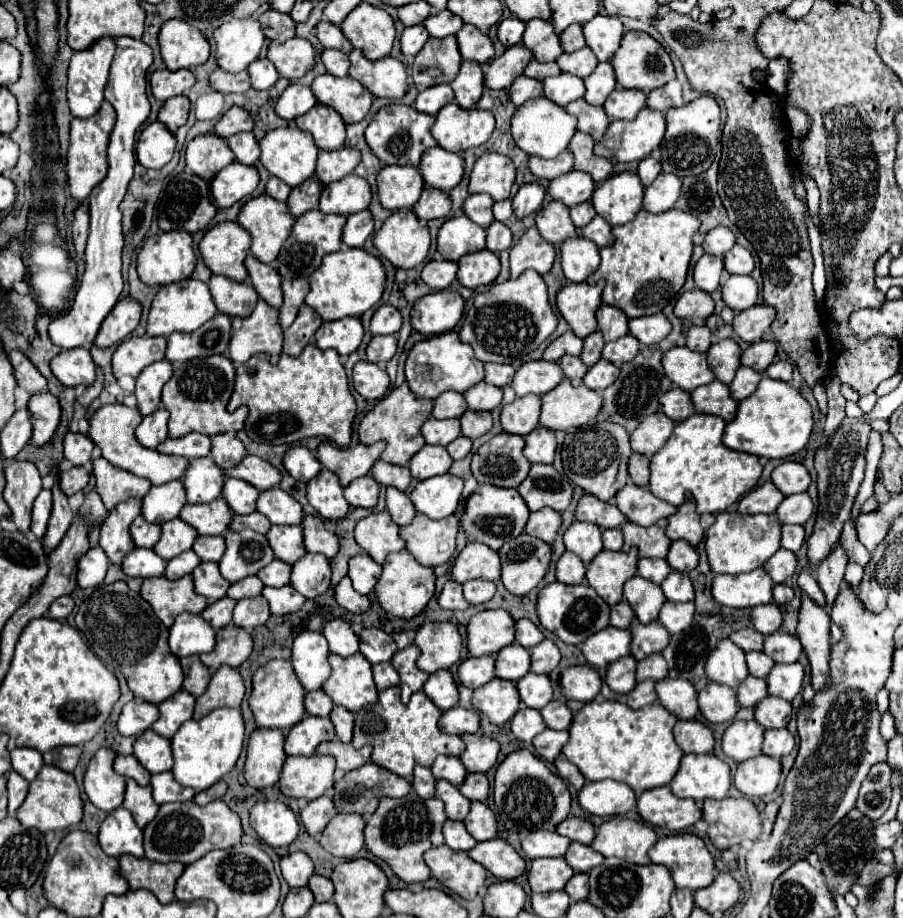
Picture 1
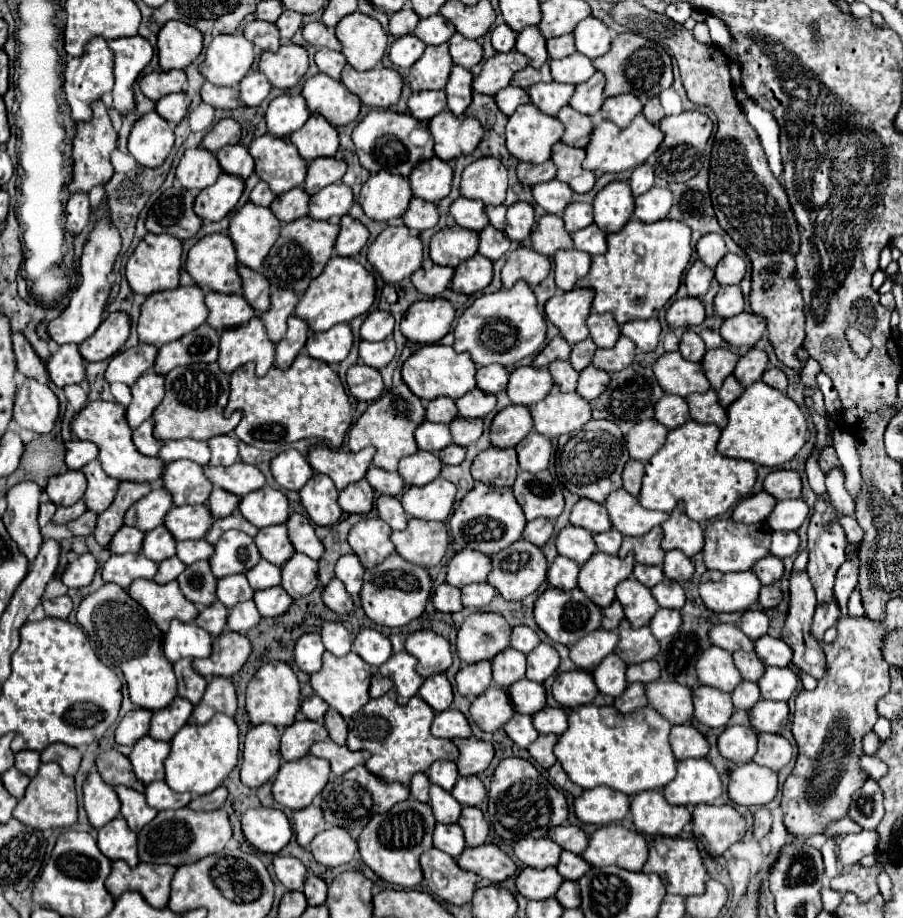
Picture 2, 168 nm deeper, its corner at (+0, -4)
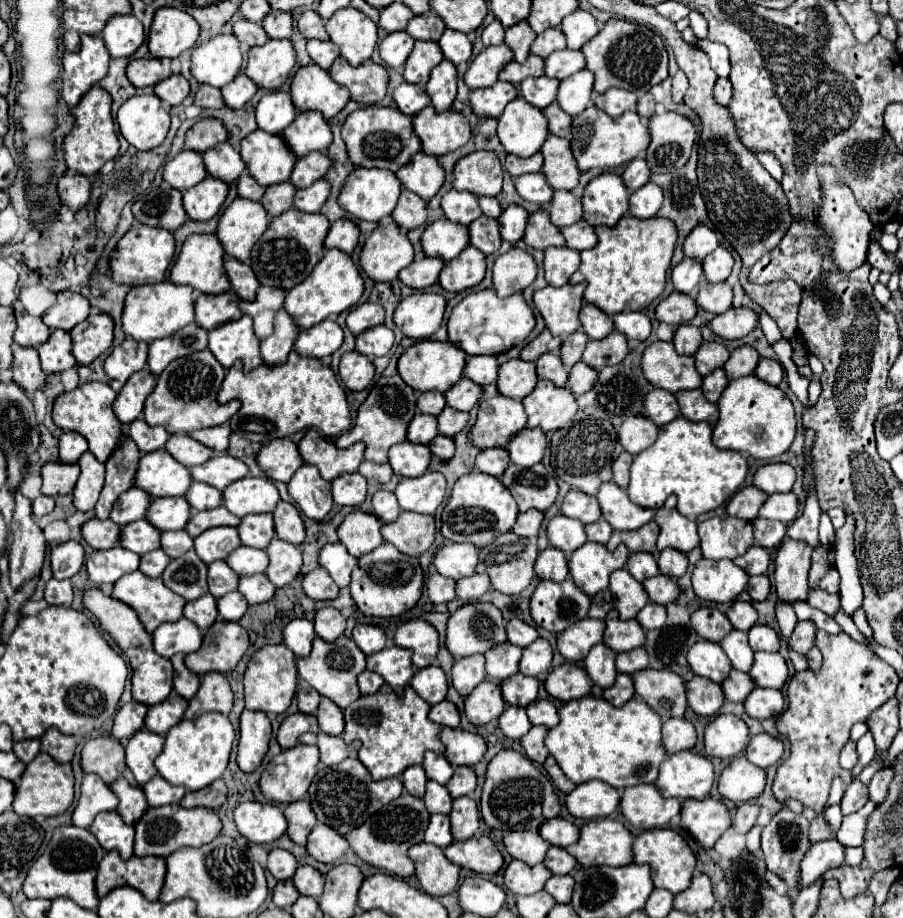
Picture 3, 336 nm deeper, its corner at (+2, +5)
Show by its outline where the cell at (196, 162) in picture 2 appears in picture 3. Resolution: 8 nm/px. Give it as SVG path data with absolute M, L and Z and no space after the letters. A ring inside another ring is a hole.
M182 150L176 158L168 160L164 166L164 180L172 188L186 192L208 176L202 154L196 150Z

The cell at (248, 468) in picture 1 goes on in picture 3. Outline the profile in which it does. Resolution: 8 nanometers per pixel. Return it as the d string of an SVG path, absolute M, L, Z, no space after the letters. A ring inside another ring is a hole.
M216 454L206 464L190 468L190 474L198 482L206 482L206 484L210 484L210 486L214 486L218 490L224 490L232 482L248 476L250 470L242 460L238 460L234 456Z

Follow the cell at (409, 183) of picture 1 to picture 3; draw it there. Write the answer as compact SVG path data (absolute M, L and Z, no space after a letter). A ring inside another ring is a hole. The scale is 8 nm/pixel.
M356 168L348 176L338 202L360 220L380 222L392 214L400 192L402 184L396 174L380 168Z

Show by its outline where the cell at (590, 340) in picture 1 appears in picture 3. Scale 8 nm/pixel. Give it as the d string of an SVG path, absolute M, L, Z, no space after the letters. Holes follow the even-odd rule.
M574 332L564 338L562 348L560 348L560 358L566 368L572 368L576 362L580 362L586 342L588 342L588 336L584 332Z

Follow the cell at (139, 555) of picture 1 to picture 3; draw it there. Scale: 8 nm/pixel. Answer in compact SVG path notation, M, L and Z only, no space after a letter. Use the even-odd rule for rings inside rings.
M116 546L112 550L94 550L86 562L88 576L98 586L114 584L120 576L138 570L138 566L140 566L140 556L122 546Z

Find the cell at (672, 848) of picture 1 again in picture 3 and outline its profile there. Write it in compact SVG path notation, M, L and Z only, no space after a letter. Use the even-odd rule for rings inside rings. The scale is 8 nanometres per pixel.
M654 828L654 830L646 830L640 836L636 836L636 840L634 840L634 862L648 864L652 868L654 886L670 890L672 894L688 890L692 884L694 870L696 870L694 852L686 844L686 840L670 828Z

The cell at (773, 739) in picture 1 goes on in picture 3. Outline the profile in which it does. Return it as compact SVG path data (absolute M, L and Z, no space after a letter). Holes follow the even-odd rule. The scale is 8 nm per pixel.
M760 732L752 736L744 752L744 756L760 768L768 768L776 764L782 758L782 754L784 754L784 744L768 732Z

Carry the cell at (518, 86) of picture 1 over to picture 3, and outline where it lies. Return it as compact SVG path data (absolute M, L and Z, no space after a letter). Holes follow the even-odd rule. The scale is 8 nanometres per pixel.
M496 82L494 86L488 88L478 88L472 90L470 94L470 104L472 110L478 116L492 116L498 118L506 104L518 96L518 88L510 82Z

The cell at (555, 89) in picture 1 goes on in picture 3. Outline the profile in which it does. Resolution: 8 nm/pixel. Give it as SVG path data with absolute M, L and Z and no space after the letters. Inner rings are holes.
M540 76L540 78L528 78L520 84L520 96L526 98L532 106L538 108L546 108L548 104L552 104L556 100L558 94L558 80L556 78L548 78L548 76Z

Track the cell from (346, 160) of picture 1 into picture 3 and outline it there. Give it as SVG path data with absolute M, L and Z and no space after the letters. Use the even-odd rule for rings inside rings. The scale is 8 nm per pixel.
M310 152L308 156L298 158L290 182L292 182L296 188L306 188L306 186L310 186L312 182L320 180L320 178L328 172L330 166L332 166L332 162L328 160L326 154L322 154L322 152Z

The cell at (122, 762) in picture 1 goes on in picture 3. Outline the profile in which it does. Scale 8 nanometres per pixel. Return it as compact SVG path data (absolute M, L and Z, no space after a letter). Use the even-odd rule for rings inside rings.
M94 738L82 748L82 770L98 774L106 784L124 776L132 786L136 780L124 762L124 748L114 738Z

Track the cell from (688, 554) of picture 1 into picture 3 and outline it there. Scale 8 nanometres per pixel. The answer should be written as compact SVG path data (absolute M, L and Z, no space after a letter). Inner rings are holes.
M664 548L658 556L658 568L664 576L680 578L688 568L688 558L684 552L676 552L674 548Z

